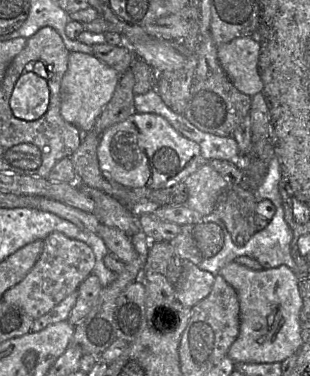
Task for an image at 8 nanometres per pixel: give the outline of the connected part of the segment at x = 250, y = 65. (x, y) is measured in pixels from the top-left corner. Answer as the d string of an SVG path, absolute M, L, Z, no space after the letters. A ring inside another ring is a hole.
M236 38L222 44L218 59L232 84L250 97L263 92L263 82L258 74L260 43L255 38Z

